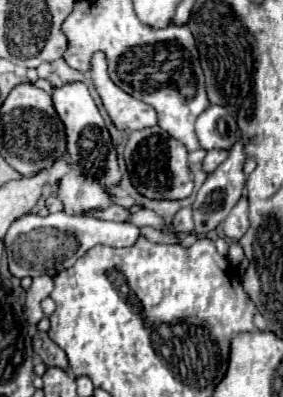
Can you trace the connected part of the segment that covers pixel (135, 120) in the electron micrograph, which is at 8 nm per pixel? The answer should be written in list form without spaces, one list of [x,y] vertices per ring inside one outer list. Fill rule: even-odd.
[[[102,51],[92,55],[88,75],[96,85],[104,109],[120,131],[136,131],[156,125],[156,111],[150,105],[134,99],[132,95],[116,87],[116,83],[112,83],[108,75],[108,61]]]

